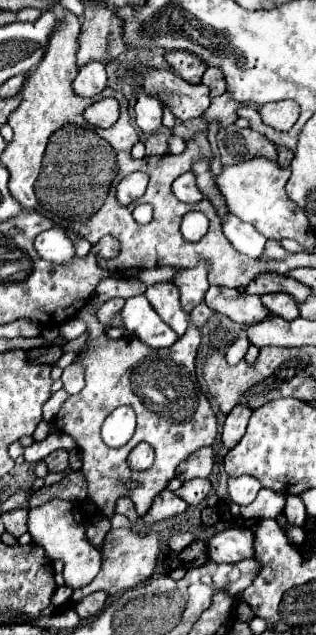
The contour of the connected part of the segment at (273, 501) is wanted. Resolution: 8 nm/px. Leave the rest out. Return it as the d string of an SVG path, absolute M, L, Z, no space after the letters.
M260 489L258 497L254 503L240 507L240 513L244 519L252 519L252 517L276 517L280 515L284 509L284 495L276 493L272 489Z

